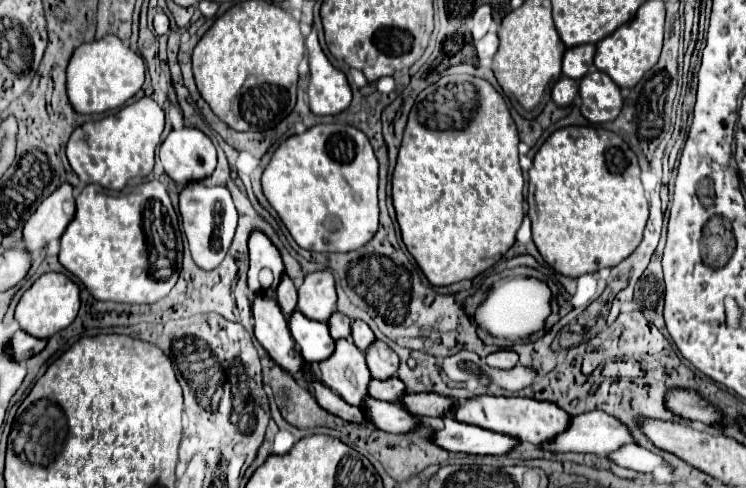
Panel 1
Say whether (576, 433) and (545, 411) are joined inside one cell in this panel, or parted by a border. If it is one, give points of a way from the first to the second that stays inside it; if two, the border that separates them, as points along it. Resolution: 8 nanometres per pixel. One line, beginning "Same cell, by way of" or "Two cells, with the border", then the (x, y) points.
Two cells, with the border (542, 447), (544, 443), (552, 442), (560, 433), (563, 433), (564, 429), (571, 425), (572, 417)

